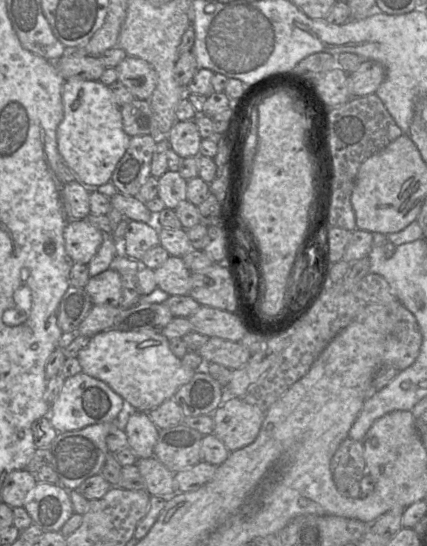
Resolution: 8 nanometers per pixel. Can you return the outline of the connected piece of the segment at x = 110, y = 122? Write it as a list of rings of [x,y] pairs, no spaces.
[[[65,80],[62,103],[63,119],[57,128],[57,145],[62,160],[75,172],[76,180],[87,188],[95,189],[108,183],[131,138],[123,129],[121,107],[116,104],[109,87],[100,80]]]

